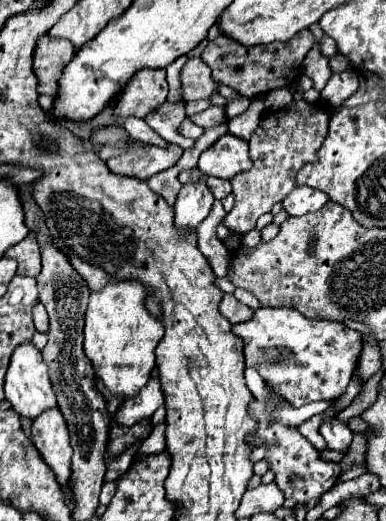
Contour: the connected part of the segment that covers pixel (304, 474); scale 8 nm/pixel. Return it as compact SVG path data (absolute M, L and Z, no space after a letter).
M253 400L251 402L251 412L255 414L255 418L259 422L259 430L255 434L255 444L261 446L261 444L269 442L269 454L265 456L265 460L269 462L269 468L275 472L275 482L277 482L279 490L285 494L285 498L289 498L297 504L307 504L311 500L321 498L337 482L337 478L341 474L339 464L321 460L319 452L313 448L311 442L307 442L297 432L297 428L289 428L289 426L283 426L279 422L269 420L263 412L261 402Z

